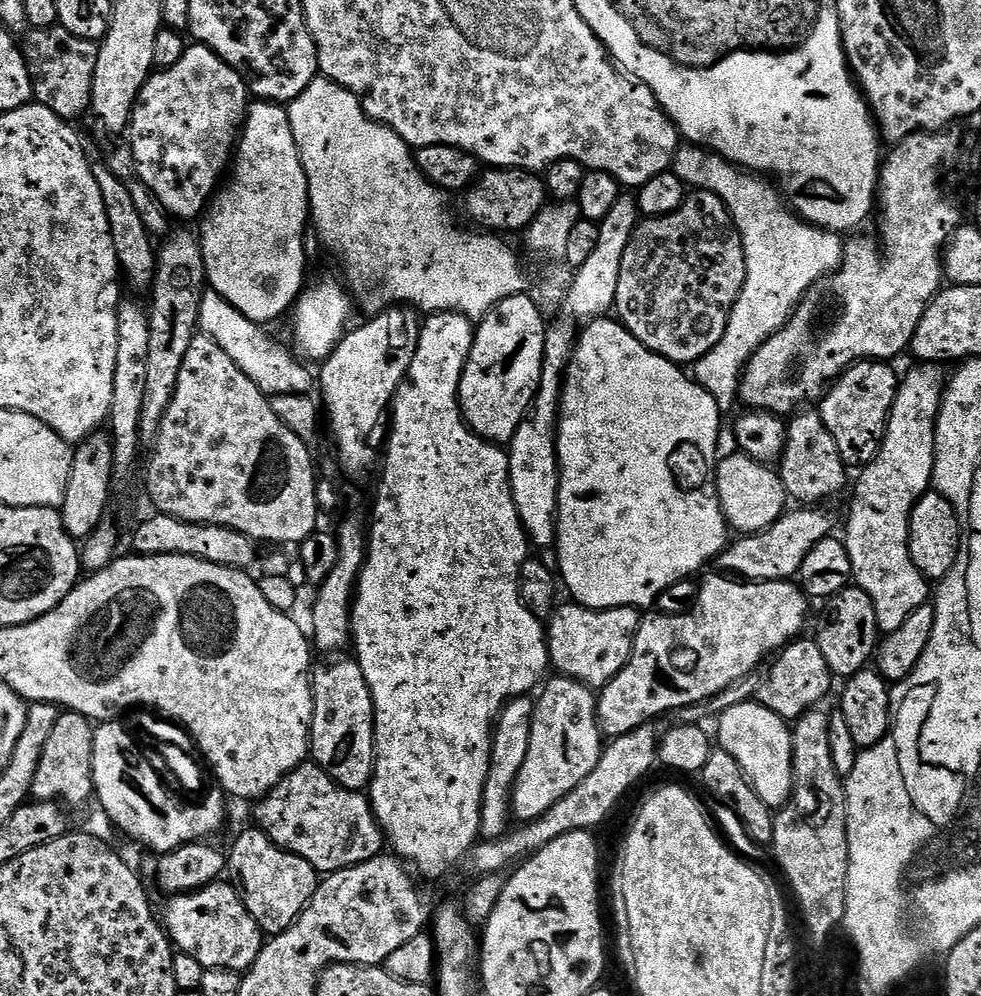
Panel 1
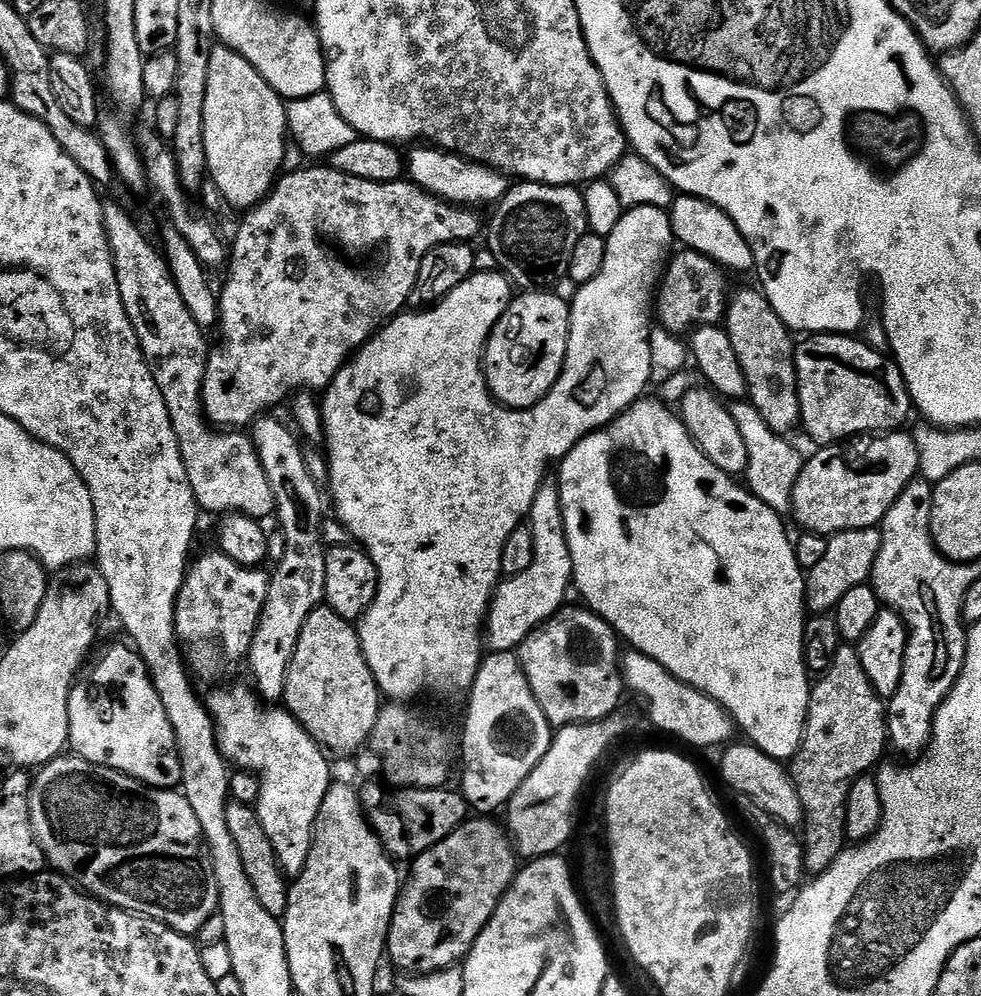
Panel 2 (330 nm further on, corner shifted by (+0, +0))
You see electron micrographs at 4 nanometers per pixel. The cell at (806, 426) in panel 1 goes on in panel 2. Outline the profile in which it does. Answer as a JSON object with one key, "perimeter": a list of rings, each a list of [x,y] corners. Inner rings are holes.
{"perimeter":[[[740,288],[736,293],[728,296],[728,307],[724,310],[722,327],[730,338],[730,346],[734,346],[734,354],[740,363],[740,369],[748,383],[747,399],[752,400],[755,415],[770,426],[770,430],[777,434],[792,434],[800,424],[800,403],[798,402],[798,386],[796,385],[796,349],[793,333],[774,314],[770,302],[763,291],[752,288]]]}

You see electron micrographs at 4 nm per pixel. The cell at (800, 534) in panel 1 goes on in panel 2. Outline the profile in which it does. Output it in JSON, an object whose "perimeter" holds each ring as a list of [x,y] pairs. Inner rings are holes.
{"perimeter":[[[897,430],[855,442],[830,444],[816,450],[812,457],[809,455],[792,495],[791,515],[796,516],[801,529],[827,538],[846,530],[877,527],[920,470],[918,446],[906,433]]]}

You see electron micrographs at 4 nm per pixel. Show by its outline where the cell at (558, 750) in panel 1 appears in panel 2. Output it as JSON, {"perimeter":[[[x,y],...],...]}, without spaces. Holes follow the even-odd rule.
{"perimeter":[[[472,818],[461,828],[454,830],[438,846],[430,846],[411,861],[412,873],[407,873],[400,889],[400,897],[396,899],[394,918],[388,931],[387,959],[402,971],[413,977],[429,976],[432,972],[441,972],[444,968],[455,968],[468,955],[478,934],[486,926],[486,922],[494,914],[498,902],[503,898],[505,890],[512,885],[518,871],[517,853],[506,839],[505,833],[496,829],[492,818]]]}

